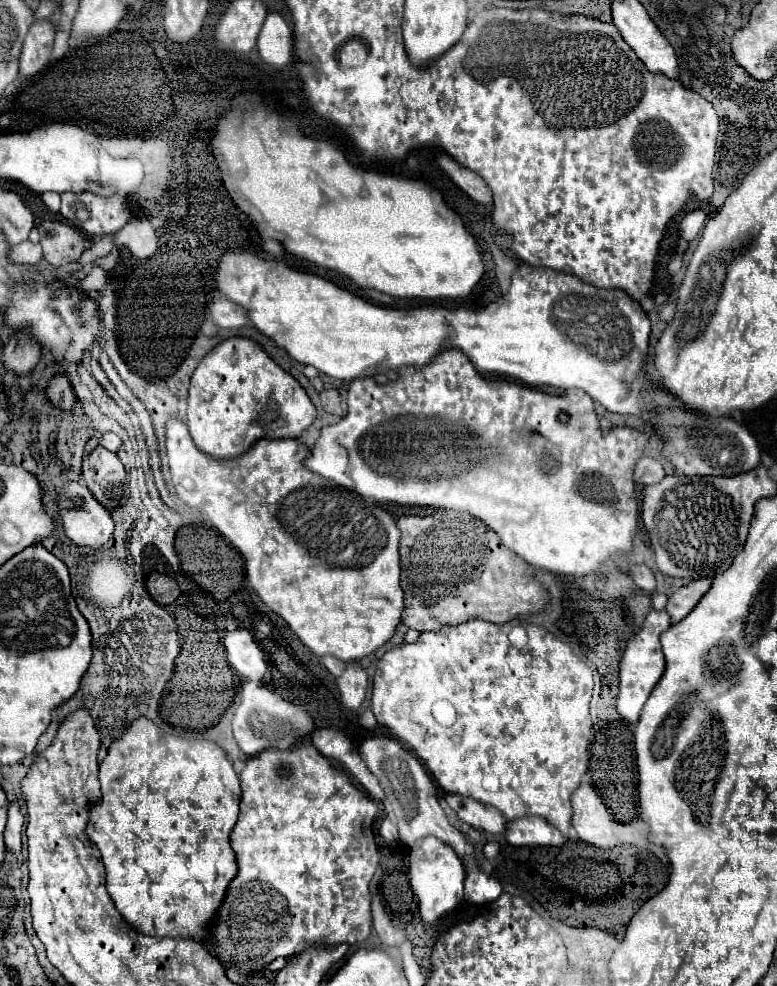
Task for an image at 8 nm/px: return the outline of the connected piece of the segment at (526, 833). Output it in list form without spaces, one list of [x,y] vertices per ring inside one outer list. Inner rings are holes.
[[[533,817],[531,819],[517,819],[517,821],[509,821],[507,823],[507,831],[505,831],[505,839],[511,845],[539,845],[539,847],[555,847],[555,845],[563,845],[567,841],[565,835],[561,835],[561,831],[557,831],[557,827],[553,827],[547,819],[541,817]]]

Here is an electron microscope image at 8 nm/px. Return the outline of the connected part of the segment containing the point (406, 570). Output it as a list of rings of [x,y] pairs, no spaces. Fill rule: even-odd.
[[[437,511],[429,517],[403,515],[397,519],[401,531],[401,587],[405,591],[403,623],[417,631],[437,631],[443,625],[459,625],[469,619],[485,619],[491,623],[505,623],[517,615],[537,613],[545,607],[549,595],[527,573],[527,565],[521,557],[509,551],[495,531],[491,531],[479,519],[459,511]]]

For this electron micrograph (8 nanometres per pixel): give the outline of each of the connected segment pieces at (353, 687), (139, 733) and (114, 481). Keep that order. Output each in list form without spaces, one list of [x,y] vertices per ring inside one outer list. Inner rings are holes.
[[[349,663],[337,679],[337,687],[341,693],[341,703],[351,711],[359,711],[367,697],[367,673],[357,663]]]
[[[137,717],[129,725],[129,729],[117,741],[111,743],[105,759],[99,763],[99,781],[101,781],[101,799],[89,803],[89,823],[87,823],[85,835],[101,853],[103,865],[107,869],[107,891],[113,897],[117,909],[127,919],[127,923],[133,925],[139,933],[155,935],[155,937],[193,937],[193,939],[205,943],[207,925],[211,923],[209,919],[215,917],[215,913],[223,901],[223,895],[227,891],[227,885],[237,873],[235,853],[229,845],[229,833],[239,817],[241,785],[239,785],[239,775],[233,769],[233,763],[227,759],[227,753],[215,741],[165,735],[151,719]]]
[[[105,447],[93,449],[83,459],[83,479],[95,499],[109,511],[119,511],[129,501],[129,477],[117,453]]]

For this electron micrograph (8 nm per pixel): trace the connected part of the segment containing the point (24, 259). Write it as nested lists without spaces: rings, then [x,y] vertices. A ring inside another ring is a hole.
[[[23,241],[23,243],[19,243],[17,247],[11,247],[9,257],[15,259],[17,263],[35,265],[35,263],[39,263],[39,261],[43,259],[43,255],[41,255],[41,245],[39,245],[39,243],[33,243],[33,241]]]

